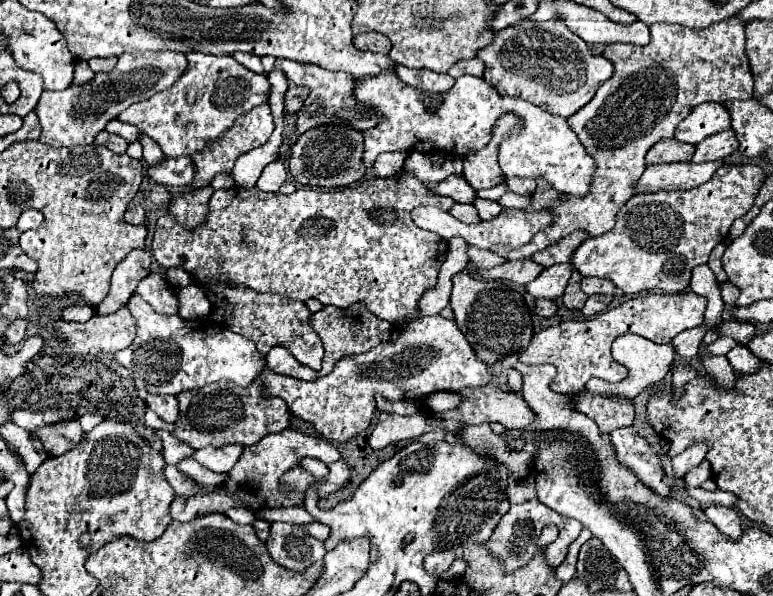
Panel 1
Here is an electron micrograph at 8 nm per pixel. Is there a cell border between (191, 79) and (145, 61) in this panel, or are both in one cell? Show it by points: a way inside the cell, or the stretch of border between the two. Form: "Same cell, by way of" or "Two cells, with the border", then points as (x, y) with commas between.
Two cells, with the border (118, 119), (118, 116), (132, 104), (149, 100), (154, 94), (171, 88), (187, 70), (186, 55)

